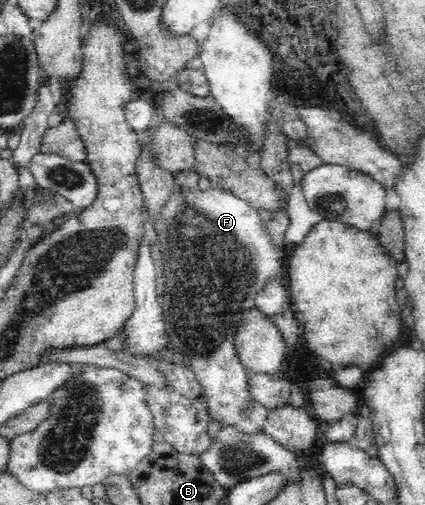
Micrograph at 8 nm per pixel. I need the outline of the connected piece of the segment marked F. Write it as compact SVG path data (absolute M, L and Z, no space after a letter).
M176 181L171 185L171 192L167 195L165 202L157 209L157 216L153 220L155 231L157 232L157 248L164 253L166 261L164 261L164 271L166 271L166 297L164 297L163 321L167 331L167 336L170 343L174 346L174 350L182 351L184 356L184 363L193 371L199 383L204 387L204 399L210 409L210 419L219 421L222 426L226 424L236 424L240 430L244 432L255 432L257 429L262 430L263 421L266 414L269 412L263 405L256 403L248 391L248 376L244 364L240 362L240 356L236 352L236 344L234 344L237 325L240 323L243 314L255 307L255 297L257 293L263 288L264 283L270 277L278 277L282 271L282 259L285 257L283 249L278 245L273 245L270 235L268 235L264 222L258 214L258 209L250 206L246 200L236 196L230 190L222 189L218 186L205 184L204 182L197 183L196 186L190 188L182 188L182 184L176 184Z

